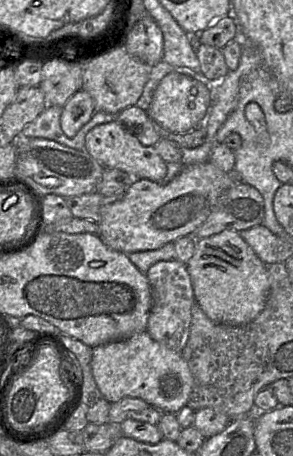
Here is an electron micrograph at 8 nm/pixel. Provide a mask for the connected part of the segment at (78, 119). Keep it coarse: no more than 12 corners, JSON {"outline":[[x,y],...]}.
{"outline":[[77,91],[63,106],[63,133],[74,137],[95,112],[89,93]]}

